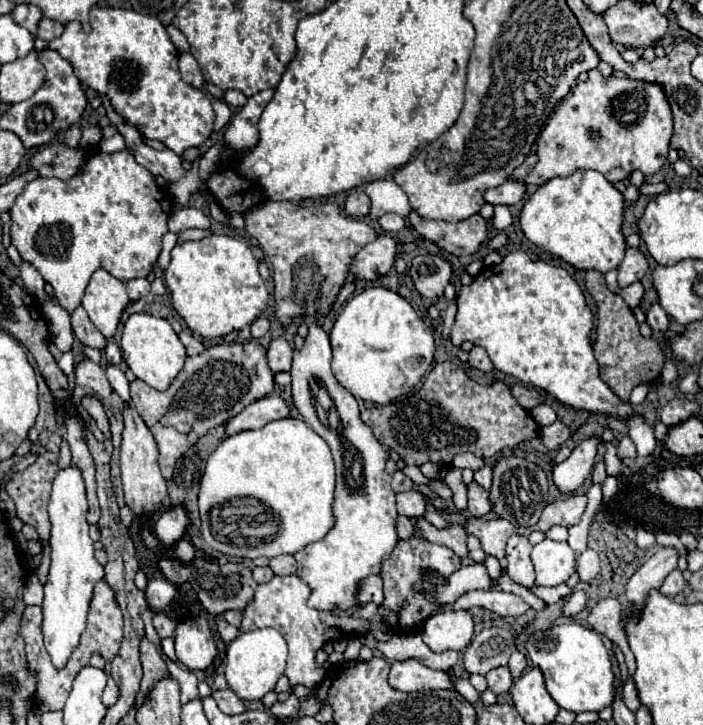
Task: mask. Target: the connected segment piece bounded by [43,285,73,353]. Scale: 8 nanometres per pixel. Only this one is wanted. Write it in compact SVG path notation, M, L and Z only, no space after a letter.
M45 285L47 293L49 293L49 301L43 303L43 315L45 321L49 325L53 343L59 347L61 353L67 353L73 349L73 329L71 329L71 319L67 315L67 311L57 303L57 299L53 297L53 289L51 285Z

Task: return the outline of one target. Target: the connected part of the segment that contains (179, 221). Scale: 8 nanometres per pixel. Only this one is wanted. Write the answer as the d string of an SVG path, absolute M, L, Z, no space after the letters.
M187 207L187 209L181 209L181 211L173 211L167 225L169 225L169 231L173 231L173 233L179 233L179 231L185 231L185 229L191 229L191 227L211 229L209 217L203 215L203 211L193 209L193 207Z

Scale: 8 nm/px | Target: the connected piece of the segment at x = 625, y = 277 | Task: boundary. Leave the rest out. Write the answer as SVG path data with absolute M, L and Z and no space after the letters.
M629 247L625 251L625 257L623 257L621 265L619 265L619 287L625 289L631 283L641 281L641 277L645 275L645 271L647 271L647 259L643 257L641 251Z

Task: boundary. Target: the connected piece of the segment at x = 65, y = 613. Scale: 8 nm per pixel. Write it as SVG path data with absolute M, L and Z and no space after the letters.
M71 465L57 473L49 501L51 569L45 583L45 601L41 607L45 647L55 667L63 667L67 663L67 657L79 643L79 635L85 629L93 585L101 581L105 575L104 567L93 557L93 541L89 537L89 525L85 521L85 515L87 515L85 481L81 469L77 465Z

